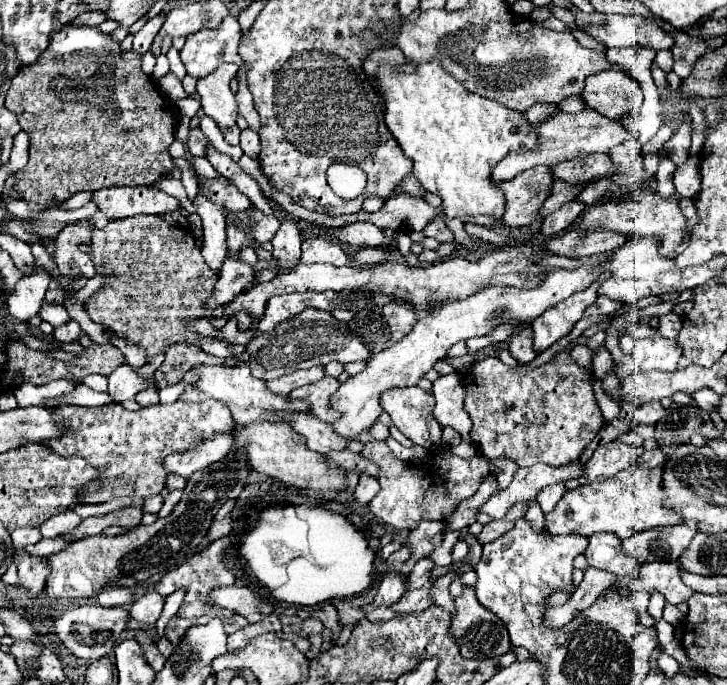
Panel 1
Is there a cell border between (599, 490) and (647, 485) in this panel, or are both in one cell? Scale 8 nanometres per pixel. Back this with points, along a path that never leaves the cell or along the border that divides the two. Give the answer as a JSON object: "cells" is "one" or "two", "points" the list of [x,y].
{"cells":"one","points":[[639,500]]}

